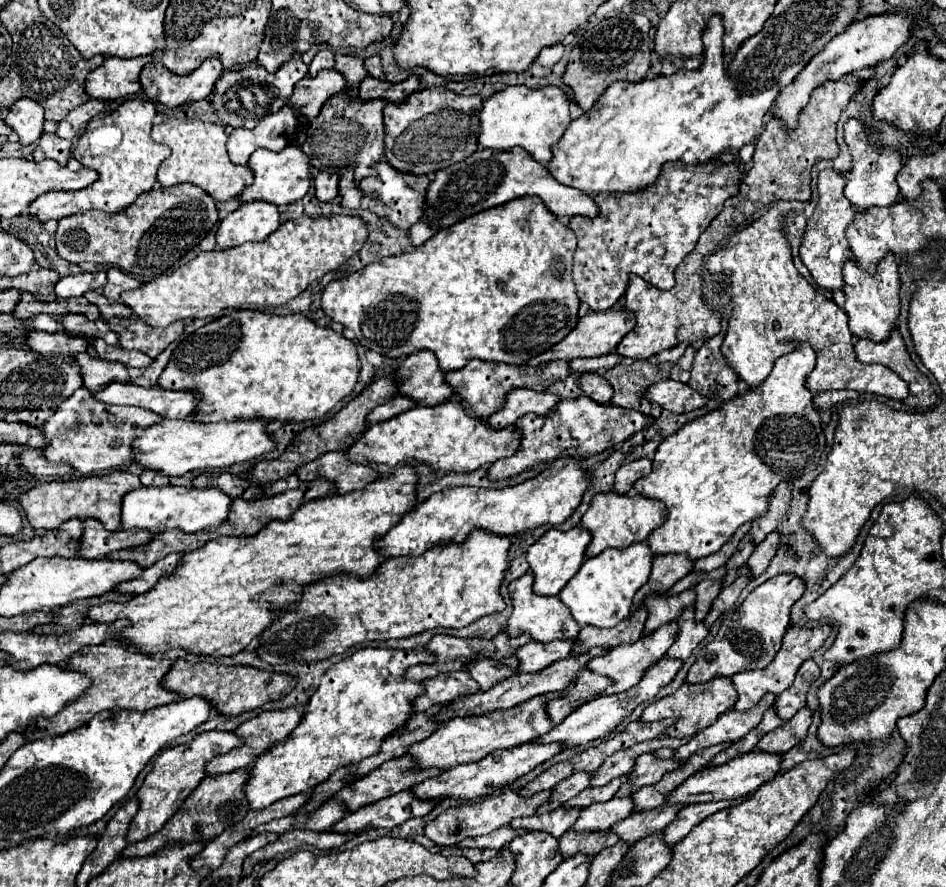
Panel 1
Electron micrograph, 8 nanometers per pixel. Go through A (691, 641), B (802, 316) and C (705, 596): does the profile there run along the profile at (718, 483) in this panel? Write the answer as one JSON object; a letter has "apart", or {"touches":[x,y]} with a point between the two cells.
{"A":"apart","B":{"touches":[814,364]},"C":"apart"}

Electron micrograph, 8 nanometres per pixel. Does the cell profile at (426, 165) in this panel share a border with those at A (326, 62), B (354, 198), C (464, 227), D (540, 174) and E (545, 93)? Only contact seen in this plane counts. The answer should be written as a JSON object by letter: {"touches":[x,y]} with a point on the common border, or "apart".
{"A":"apart","B":{"touches":[403,172]},"C":"apart","D":{"touches":[455,163]},"E":{"touches":[479,124]}}

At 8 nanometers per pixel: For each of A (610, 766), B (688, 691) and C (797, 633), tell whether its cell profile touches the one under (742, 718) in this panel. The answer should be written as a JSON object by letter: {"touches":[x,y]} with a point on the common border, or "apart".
{"A":{"touches":[682,744]},"B":{"touches":[711,723]},"C":{"touches":[755,704]}}

